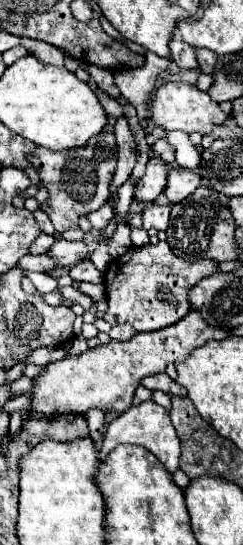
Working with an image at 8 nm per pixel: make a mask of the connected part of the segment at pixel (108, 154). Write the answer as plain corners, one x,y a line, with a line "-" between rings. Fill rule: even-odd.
98,91
98,97
108,115
108,125
104,127
102,133
94,135
88,141
88,145
68,149
68,151
48,151
48,149
38,147
38,151
28,155
30,165
38,171
40,181
44,183
44,187
48,189
48,195
50,195
44,203
40,203
40,209
50,217
50,221
58,233
78,227
78,219
82,215
88,215
90,211
100,209
108,201
108,191
102,191
102,179
104,181
112,179
114,169
116,169
114,123
122,115
122,105
116,99
106,97
100,91

